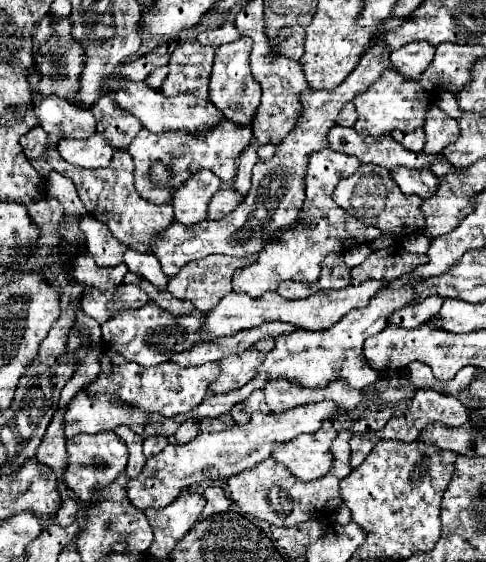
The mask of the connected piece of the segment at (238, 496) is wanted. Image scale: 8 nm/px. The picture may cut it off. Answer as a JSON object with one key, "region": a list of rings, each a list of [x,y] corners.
{"region":[[[347,430],[337,434],[337,438],[331,446],[331,452],[335,456],[333,470],[329,474],[325,474],[323,478],[313,480],[313,482],[299,482],[299,480],[291,478],[291,474],[281,464],[277,464],[273,458],[269,458],[267,462],[259,464],[253,470],[255,482],[247,482],[247,470],[227,480],[227,490],[229,490],[231,500],[243,512],[251,514],[257,520],[269,522],[273,526],[295,526],[305,520],[315,520],[315,518],[321,518],[323,514],[333,512],[343,502],[341,494],[339,494],[339,480],[351,472],[349,438],[351,438],[351,432],[347,432]]]}

